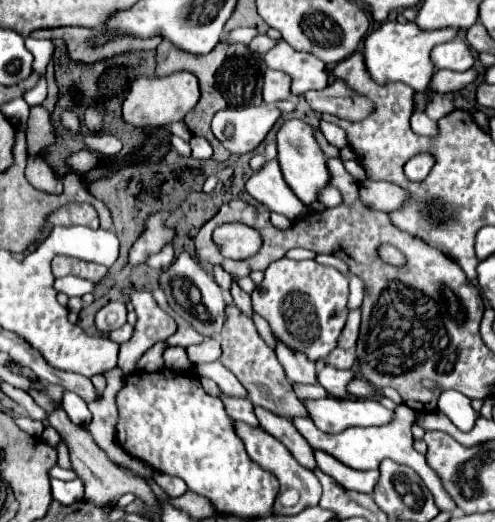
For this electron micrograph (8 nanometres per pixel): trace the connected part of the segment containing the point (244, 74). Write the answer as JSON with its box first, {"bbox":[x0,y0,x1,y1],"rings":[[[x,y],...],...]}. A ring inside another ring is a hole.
{"bbox":[156,42,266,162],"rings":[[[162,42],[158,46],[156,60],[158,60],[156,76],[166,76],[166,74],[172,74],[172,72],[178,72],[178,70],[186,70],[186,72],[192,72],[200,80],[202,98],[194,106],[194,110],[188,112],[184,122],[186,122],[186,126],[190,128],[190,132],[194,136],[202,136],[210,142],[210,146],[214,148],[212,160],[226,162],[230,158],[230,152],[220,144],[220,140],[214,138],[214,134],[210,130],[210,120],[218,110],[236,108],[236,106],[240,106],[240,108],[260,106],[264,102],[262,100],[262,82],[264,82],[266,64],[264,64],[262,56],[250,52],[246,44],[218,42],[214,46],[214,50],[210,50],[208,54],[190,54],[190,52],[184,52],[184,50],[176,48],[172,42]]]}

